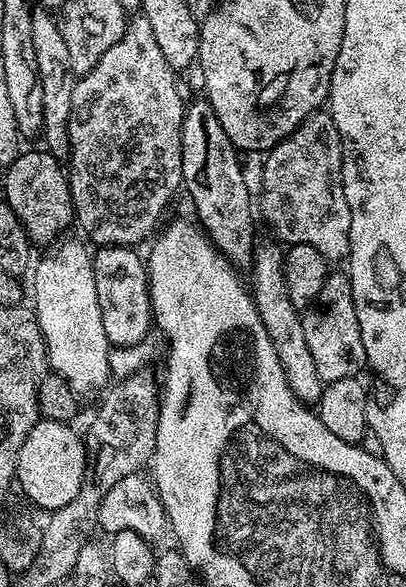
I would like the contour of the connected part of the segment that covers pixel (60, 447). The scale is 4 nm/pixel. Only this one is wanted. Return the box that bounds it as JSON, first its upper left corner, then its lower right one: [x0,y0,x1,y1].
[16,419,85,511]

